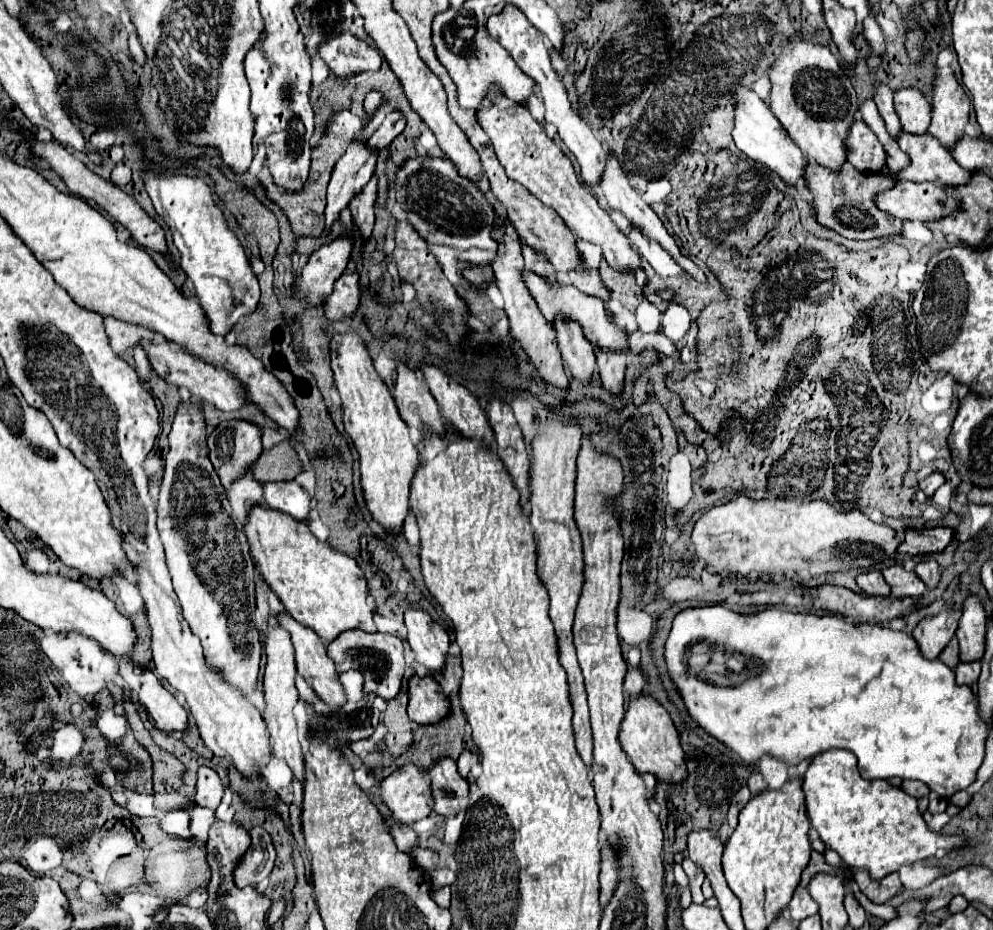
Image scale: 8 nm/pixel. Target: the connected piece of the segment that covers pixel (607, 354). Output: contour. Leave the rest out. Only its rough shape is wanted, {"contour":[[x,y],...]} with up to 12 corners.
{"contour":[[595,347],[603,385],[621,393],[627,353]]}

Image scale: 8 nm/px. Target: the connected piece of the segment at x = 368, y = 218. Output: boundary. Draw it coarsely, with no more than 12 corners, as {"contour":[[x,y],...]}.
{"contour":[[377,177],[357,193],[349,211],[363,235],[373,229]]}

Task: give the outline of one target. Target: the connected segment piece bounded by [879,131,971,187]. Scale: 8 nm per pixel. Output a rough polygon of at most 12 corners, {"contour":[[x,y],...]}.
{"contour":[[901,131],[895,141],[909,165],[879,173],[895,181],[963,185],[971,173],[929,133]]}

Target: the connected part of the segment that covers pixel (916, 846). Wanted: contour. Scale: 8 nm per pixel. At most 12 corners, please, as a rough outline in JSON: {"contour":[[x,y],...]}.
{"contour":[[847,749],[815,755],[811,825],[873,879],[967,847],[917,799],[863,779]]}

